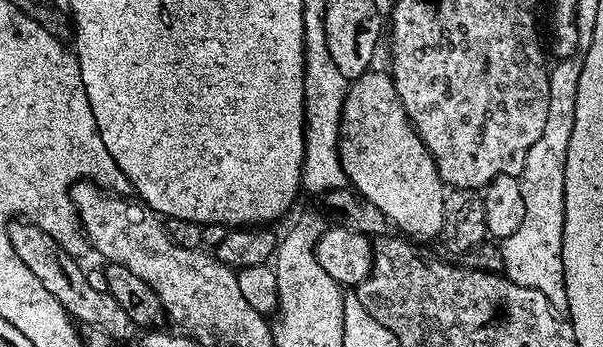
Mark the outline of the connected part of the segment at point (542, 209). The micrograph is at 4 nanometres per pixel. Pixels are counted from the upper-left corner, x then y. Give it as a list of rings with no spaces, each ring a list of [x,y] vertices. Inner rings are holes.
[[[572,56],[556,61],[549,73],[549,113],[545,115],[545,132],[541,140],[529,148],[525,168],[518,175],[521,196],[525,196],[525,220],[513,236],[502,239],[499,254],[503,257],[502,273],[511,282],[533,288],[549,300],[551,309],[567,309],[565,272],[563,271],[563,213],[565,212],[565,160],[569,152],[569,136],[573,136],[573,120],[577,116],[577,80],[581,80],[582,57]]]

